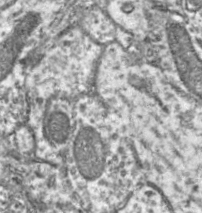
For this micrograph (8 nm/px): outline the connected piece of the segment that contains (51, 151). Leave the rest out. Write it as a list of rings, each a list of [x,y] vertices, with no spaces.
[[[79,24],[73,25],[55,40],[47,40],[44,43],[44,54],[27,74],[23,84],[29,103],[26,124],[35,138],[35,148],[32,154],[34,159],[65,169],[64,154],[59,153],[45,135],[44,119],[47,106],[54,97],[74,101],[83,94],[93,92],[96,67],[103,48],[104,46],[95,42]]]

